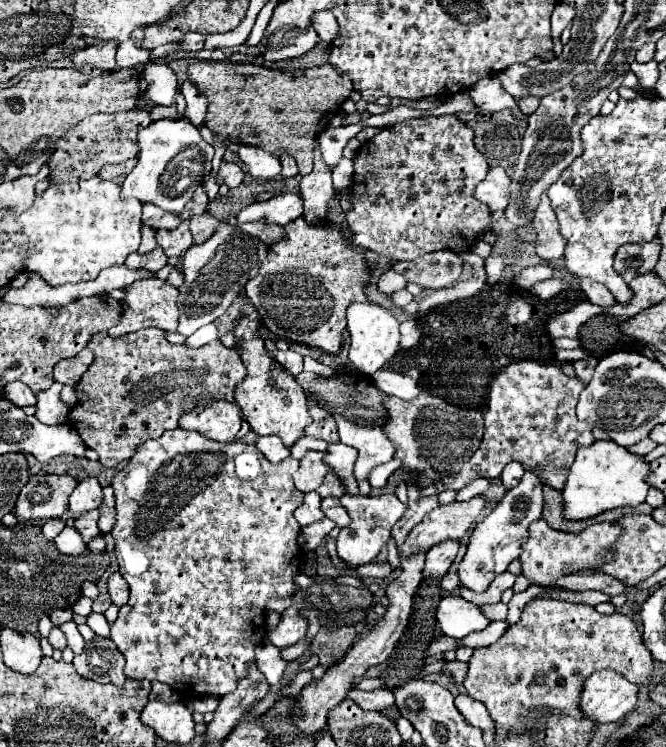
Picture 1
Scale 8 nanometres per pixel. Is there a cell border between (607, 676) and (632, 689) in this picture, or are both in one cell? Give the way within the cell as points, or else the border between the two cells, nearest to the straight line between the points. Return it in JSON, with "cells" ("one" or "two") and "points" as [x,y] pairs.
{"cells":"one","points":[[620,682]]}

